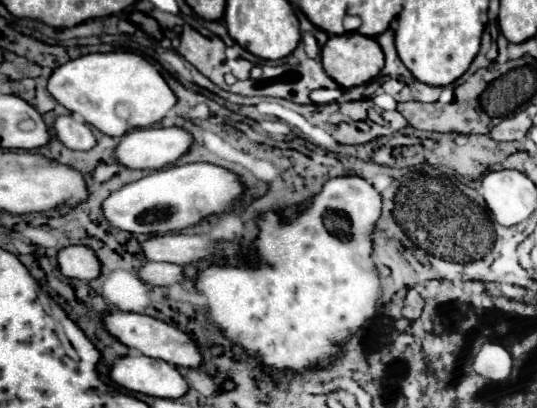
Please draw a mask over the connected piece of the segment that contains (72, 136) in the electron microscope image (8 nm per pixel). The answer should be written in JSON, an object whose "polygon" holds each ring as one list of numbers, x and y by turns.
{"polygon":[[74,115,58,117,54,123,54,133,68,149,88,151,96,145,96,137,92,133,92,127]]}

